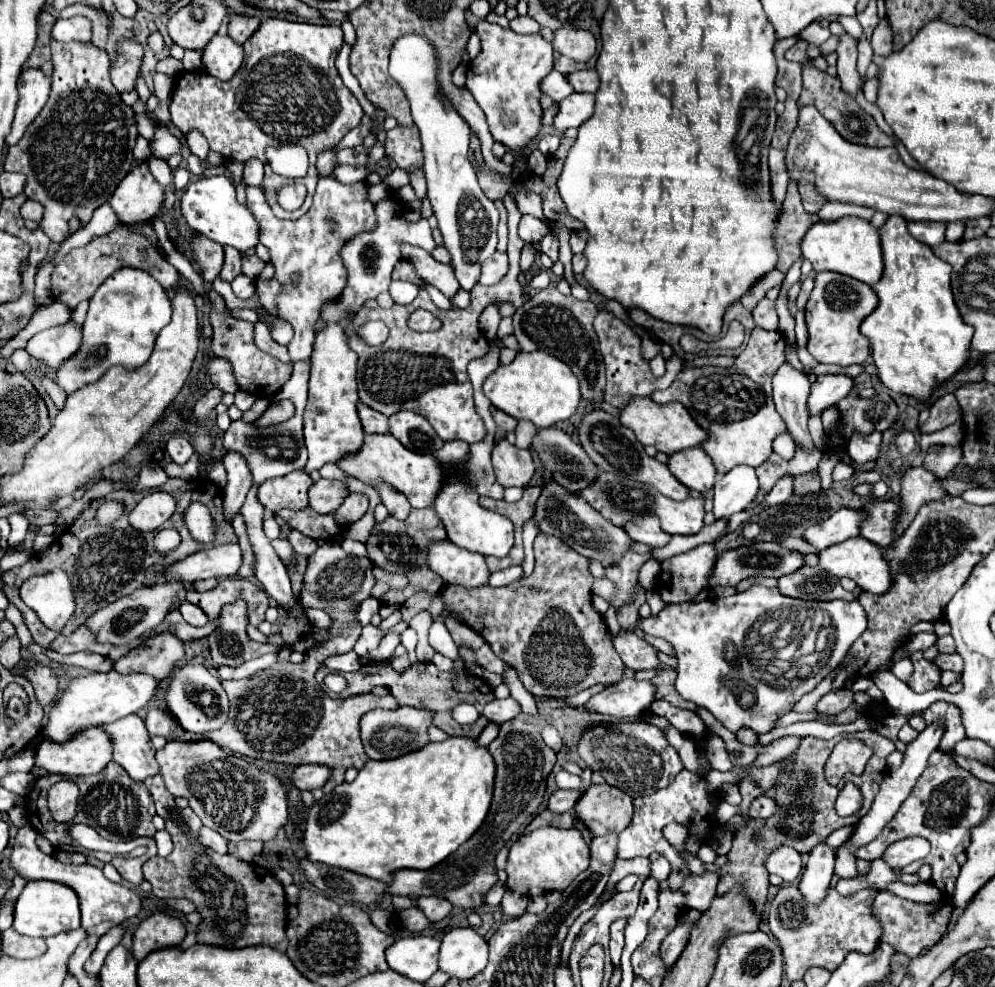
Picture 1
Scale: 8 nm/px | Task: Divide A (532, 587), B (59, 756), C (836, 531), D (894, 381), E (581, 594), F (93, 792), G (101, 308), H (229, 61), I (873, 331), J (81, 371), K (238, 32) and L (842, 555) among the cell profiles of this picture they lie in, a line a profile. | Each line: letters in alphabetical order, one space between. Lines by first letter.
A E
B
C
D I
F
G J
H
K
L

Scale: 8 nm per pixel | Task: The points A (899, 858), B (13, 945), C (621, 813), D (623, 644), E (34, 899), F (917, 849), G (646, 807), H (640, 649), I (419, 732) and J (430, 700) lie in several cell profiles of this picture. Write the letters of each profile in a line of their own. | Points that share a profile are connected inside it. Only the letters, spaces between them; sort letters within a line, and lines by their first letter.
A F
B
C
D H
E
G
I
J

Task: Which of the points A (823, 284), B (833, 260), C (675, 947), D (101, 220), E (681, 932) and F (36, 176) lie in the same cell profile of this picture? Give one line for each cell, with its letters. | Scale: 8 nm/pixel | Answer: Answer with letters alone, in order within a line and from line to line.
A
B
C E
D
F

